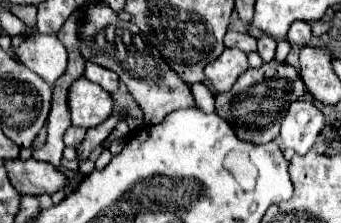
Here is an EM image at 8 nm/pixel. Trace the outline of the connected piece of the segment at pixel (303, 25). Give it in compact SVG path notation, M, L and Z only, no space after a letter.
M293 22L291 28L289 28L287 38L289 38L291 44L299 44L299 46L309 44L311 38L313 38L313 36L311 36L311 26L309 26L307 22Z

